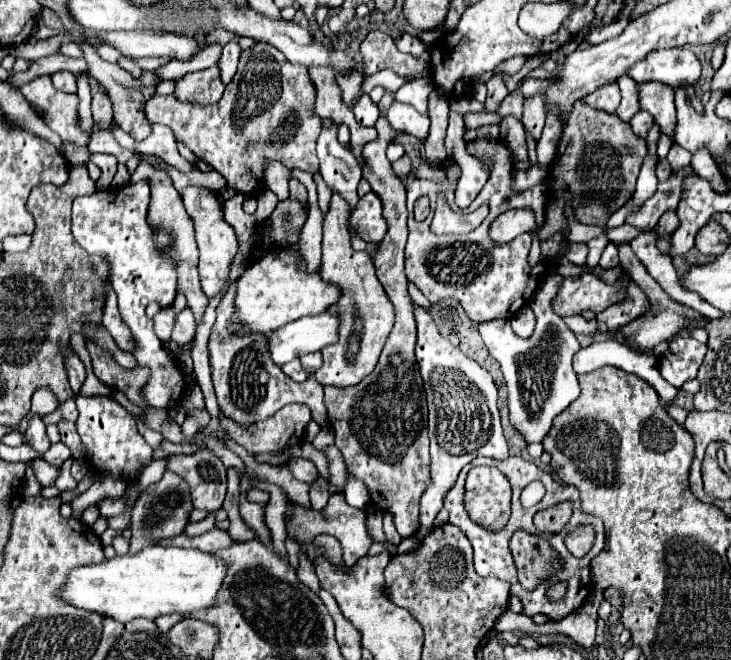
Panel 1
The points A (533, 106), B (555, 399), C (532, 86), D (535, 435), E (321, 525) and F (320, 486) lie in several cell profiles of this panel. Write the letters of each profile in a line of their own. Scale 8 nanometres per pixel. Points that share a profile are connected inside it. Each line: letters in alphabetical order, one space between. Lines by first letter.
A
B D
C
E
F

